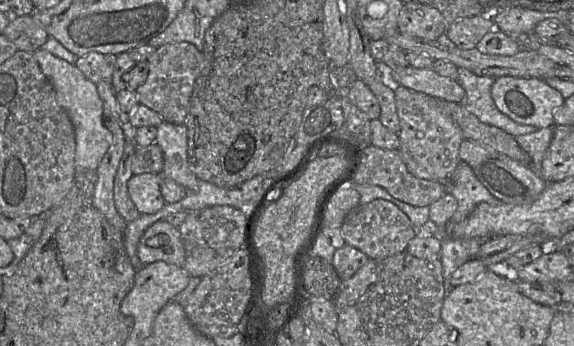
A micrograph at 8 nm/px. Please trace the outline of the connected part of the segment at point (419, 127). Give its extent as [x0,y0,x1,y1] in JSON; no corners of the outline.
[395,86,465,181]

